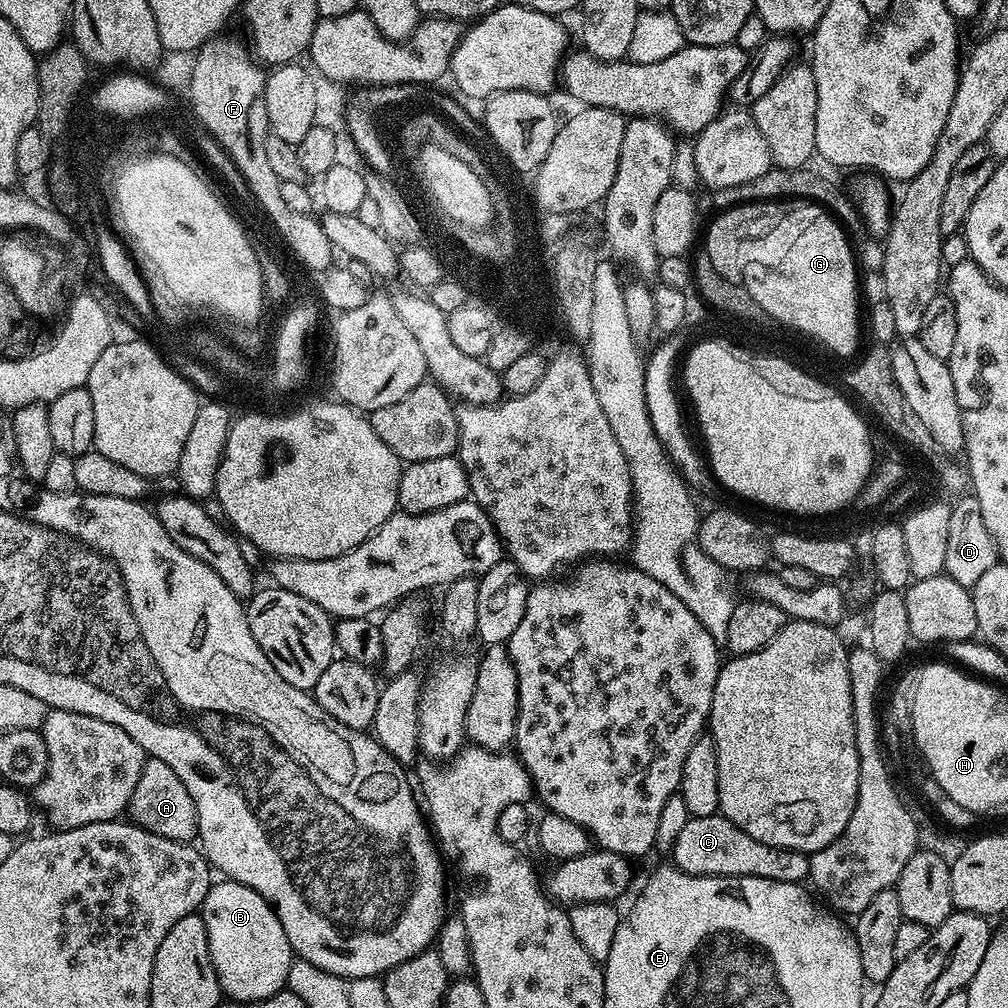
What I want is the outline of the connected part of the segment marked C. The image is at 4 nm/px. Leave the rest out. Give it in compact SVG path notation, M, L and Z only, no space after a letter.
M719 814L690 816L673 843L670 860L679 871L691 876L757 876L791 884L808 880L808 856L805 853L778 846L766 846L766 842L750 838L750 834L738 830L734 822Z

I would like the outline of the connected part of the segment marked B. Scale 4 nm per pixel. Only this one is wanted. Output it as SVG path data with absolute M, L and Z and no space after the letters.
M220 878L213 883L212 889L201 902L198 914L204 919L206 938L210 942L210 958L218 974L221 993L227 999L229 996L230 999L237 1000L237 1005L243 1006L246 1002L258 1002L285 991L294 953L286 938L286 930L282 930L278 914L274 914L262 894L250 890L250 886L242 886L233 880Z

